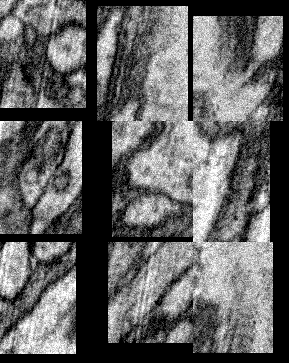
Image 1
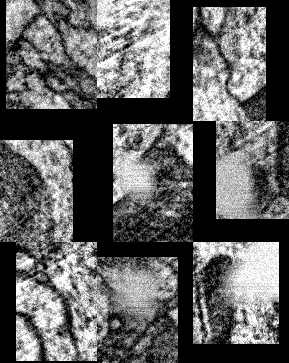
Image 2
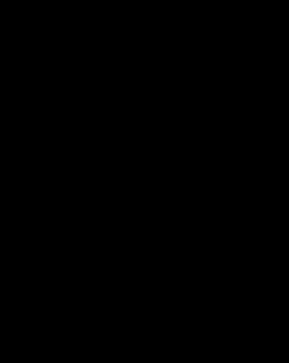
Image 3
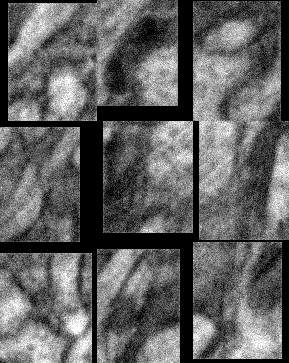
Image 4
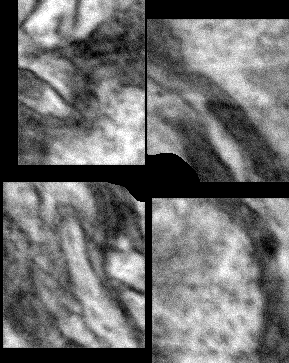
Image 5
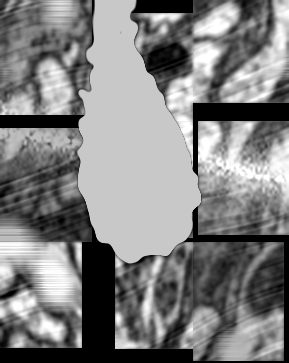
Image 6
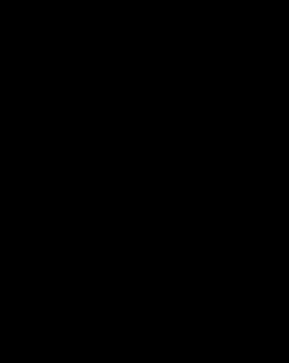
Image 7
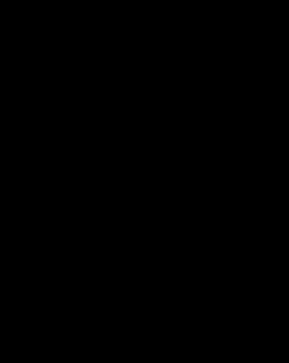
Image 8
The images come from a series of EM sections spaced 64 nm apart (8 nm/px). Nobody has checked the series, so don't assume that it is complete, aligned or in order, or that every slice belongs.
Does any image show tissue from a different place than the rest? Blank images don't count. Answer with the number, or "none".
2

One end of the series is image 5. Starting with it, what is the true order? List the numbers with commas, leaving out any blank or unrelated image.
5, 1, 4, 6

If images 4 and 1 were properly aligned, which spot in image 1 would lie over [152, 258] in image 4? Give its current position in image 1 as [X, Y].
[12, 219]

